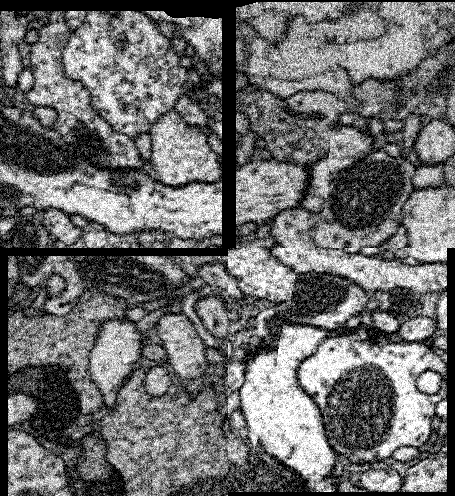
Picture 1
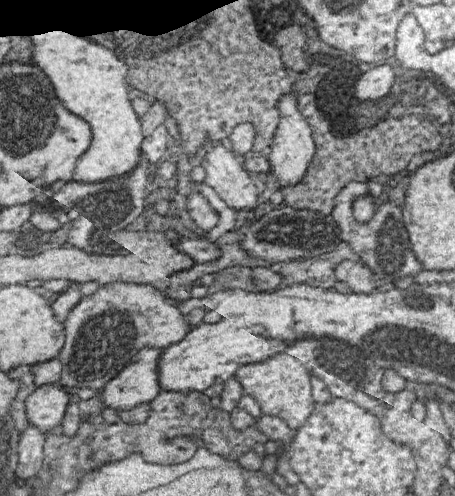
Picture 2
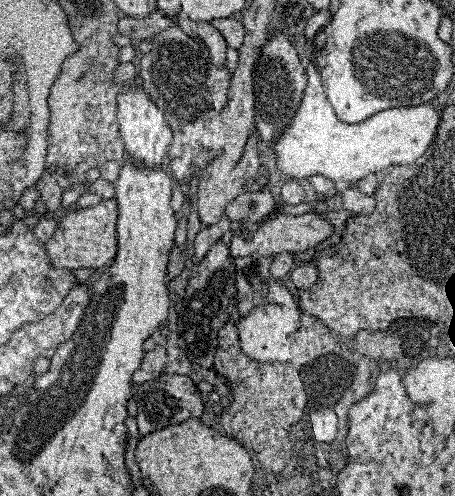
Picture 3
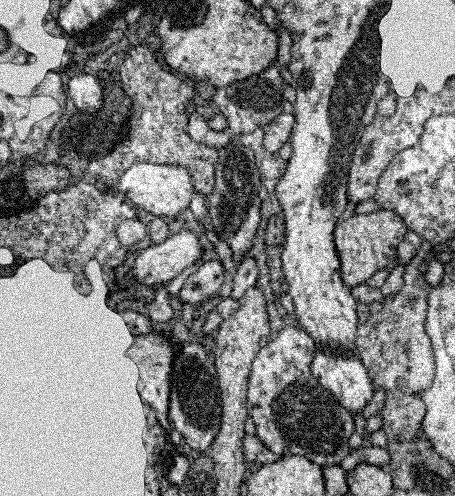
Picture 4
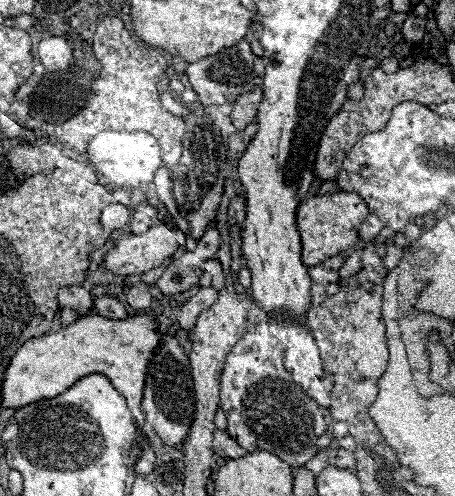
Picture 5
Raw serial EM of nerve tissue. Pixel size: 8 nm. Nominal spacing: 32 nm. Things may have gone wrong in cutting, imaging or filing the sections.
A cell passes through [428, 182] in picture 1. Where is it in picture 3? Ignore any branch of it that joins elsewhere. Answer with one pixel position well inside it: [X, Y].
[169, 1]

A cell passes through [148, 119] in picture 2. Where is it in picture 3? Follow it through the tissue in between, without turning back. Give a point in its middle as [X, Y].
[356, 202]

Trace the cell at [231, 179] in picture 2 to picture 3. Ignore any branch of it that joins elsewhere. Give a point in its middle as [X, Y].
[287, 233]

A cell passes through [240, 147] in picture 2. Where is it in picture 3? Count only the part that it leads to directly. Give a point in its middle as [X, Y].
[303, 275]

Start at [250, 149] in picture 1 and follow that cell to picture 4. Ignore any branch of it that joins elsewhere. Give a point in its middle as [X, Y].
[367, 295]

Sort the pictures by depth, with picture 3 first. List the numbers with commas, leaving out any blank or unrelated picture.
3, 5, 4, 1, 2

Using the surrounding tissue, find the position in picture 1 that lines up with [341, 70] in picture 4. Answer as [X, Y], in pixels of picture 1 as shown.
[5, 158]

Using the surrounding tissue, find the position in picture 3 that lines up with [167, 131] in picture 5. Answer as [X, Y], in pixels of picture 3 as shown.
[232, 354]

